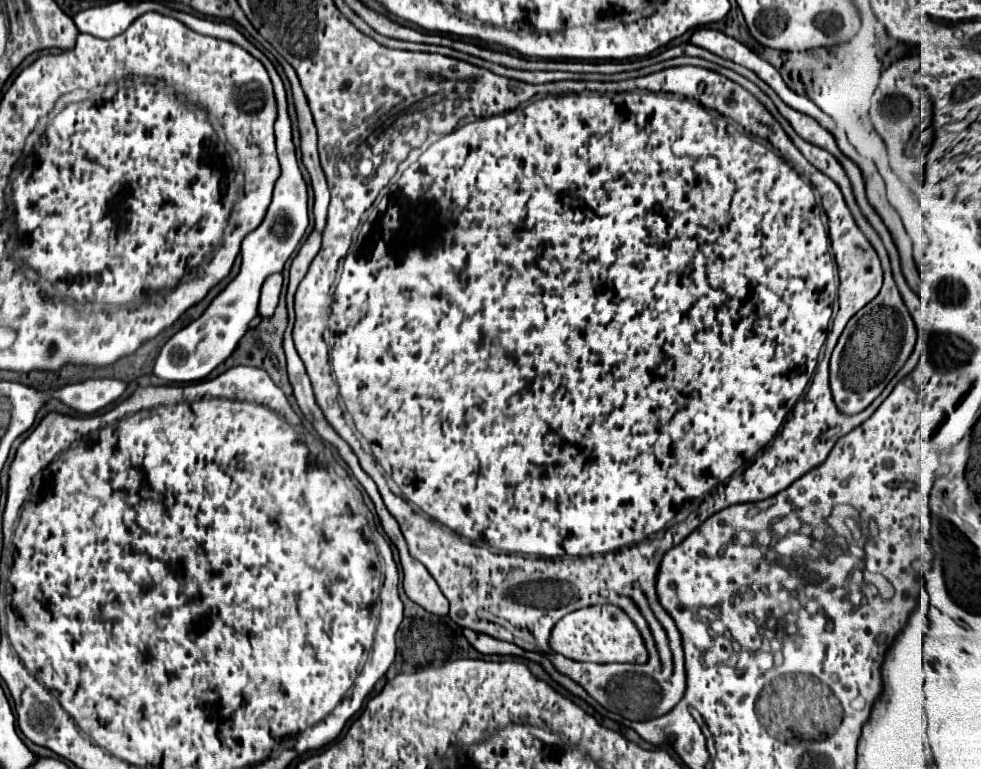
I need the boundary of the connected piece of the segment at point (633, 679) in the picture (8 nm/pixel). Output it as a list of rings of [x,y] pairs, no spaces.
[[[651,643],[651,647],[647,649],[649,649],[649,661],[645,665],[629,665],[629,663],[599,665],[599,663],[581,663],[567,657],[549,657],[549,659],[561,673],[569,675],[579,685],[583,685],[589,691],[589,695],[595,701],[599,701],[605,709],[619,713],[631,721],[647,721],[671,711],[679,703],[679,699],[683,699],[683,691],[685,691],[685,669],[679,667],[677,659],[673,665],[671,679],[663,679],[661,659],[655,643]]]

